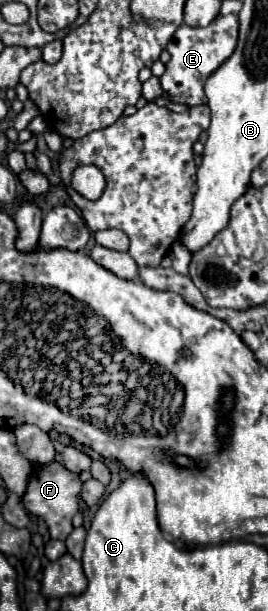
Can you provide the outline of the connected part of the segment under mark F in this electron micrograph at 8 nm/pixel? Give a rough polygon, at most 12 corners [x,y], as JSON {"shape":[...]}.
{"shape":[[57,461],[37,467],[23,505],[65,541],[81,481]]}

